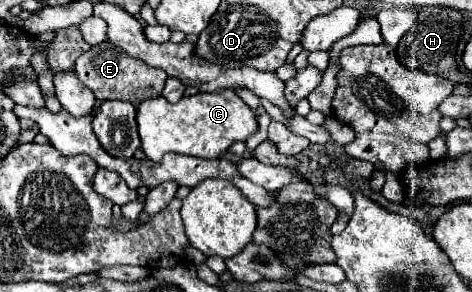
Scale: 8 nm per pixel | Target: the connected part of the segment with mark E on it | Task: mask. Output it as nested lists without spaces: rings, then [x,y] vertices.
[[[104,41],[98,47],[90,47],[90,51],[86,51],[86,55],[82,55],[78,59],[76,75],[88,89],[92,89],[92,93],[96,95],[98,101],[120,99],[120,101],[136,103],[136,105],[146,99],[160,97],[164,83],[168,79],[168,75],[162,69],[150,67],[150,65],[126,55],[120,47],[116,47],[110,41]]]

